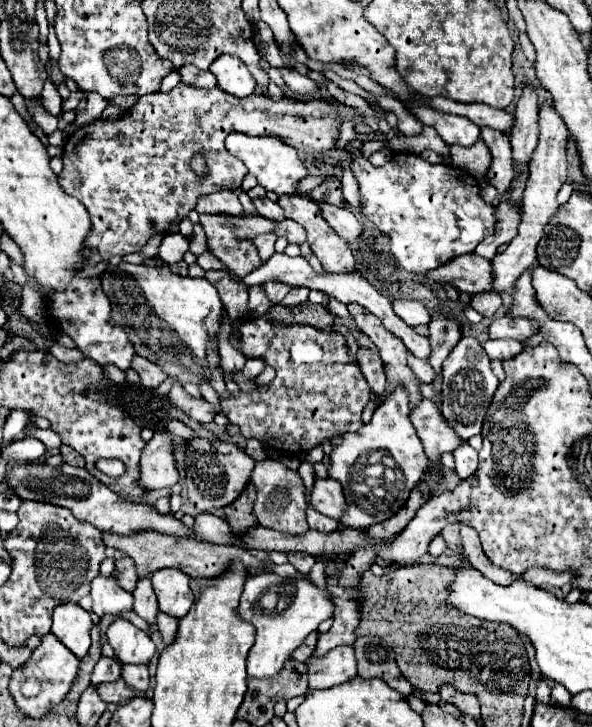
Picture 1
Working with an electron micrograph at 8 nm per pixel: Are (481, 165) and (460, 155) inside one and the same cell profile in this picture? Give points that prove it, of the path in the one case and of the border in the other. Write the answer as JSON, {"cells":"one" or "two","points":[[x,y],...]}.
{"cells":"one","points":[[471,165]]}

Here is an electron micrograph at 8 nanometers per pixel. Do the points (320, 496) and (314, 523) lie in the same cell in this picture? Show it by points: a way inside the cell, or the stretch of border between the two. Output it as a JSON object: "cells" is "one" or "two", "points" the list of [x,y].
{"cells":"two","points":[[312,507],[315,508],[317,512],[321,512],[321,514],[325,514],[325,516],[330,516],[331,518],[334,518],[335,520],[339,521]]}

